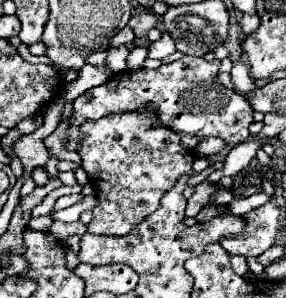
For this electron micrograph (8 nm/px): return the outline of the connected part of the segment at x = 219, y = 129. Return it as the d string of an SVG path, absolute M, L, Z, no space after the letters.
M183 56L177 62L161 64L157 70L125 70L115 74L109 82L89 88L79 98L73 100L75 118L69 128L69 150L79 150L81 132L79 126L85 120L97 120L113 112L131 112L141 106L155 108L159 114L157 124L189 134L189 136L217 136L229 144L239 144L249 138L249 124L253 122L253 110L245 96L235 94L217 82L217 64L219 60L203 60L197 56Z

